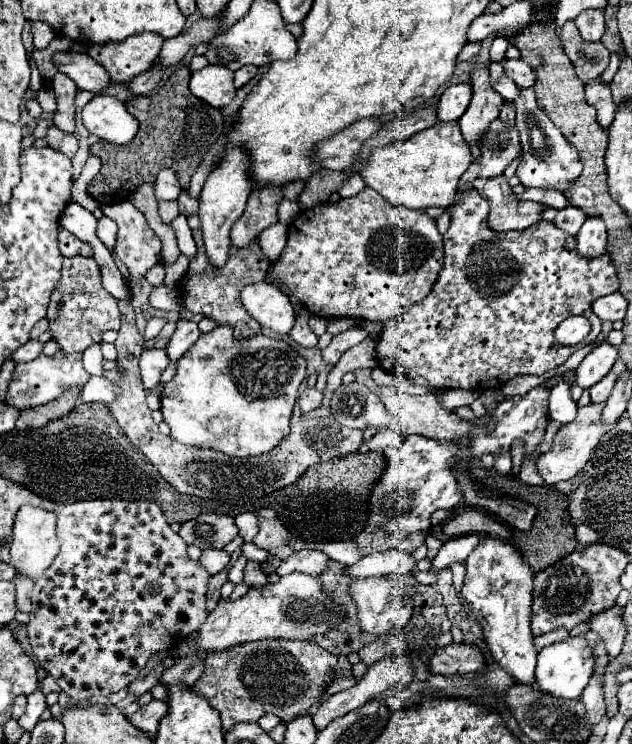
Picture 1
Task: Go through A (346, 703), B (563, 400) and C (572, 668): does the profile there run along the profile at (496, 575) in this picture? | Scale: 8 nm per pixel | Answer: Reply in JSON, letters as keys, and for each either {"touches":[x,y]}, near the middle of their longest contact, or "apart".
{"A":"apart","B":"apart","C":{"touches":[535,667]}}

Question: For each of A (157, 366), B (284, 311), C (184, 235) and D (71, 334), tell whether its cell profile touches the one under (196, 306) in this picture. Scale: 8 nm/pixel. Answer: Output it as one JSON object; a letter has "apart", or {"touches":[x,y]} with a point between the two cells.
{"A":"apart","B":{"touches":[243,303]},"C":{"touches":[195,244]},"D":"apart"}

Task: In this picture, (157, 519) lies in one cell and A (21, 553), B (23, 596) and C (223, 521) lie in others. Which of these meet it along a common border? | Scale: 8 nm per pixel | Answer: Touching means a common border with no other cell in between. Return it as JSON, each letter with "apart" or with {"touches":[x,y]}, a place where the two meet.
{"A":{"touches":[59,547]},"B":{"touches":[30,596]},"C":{"touches":[183,539]}}

